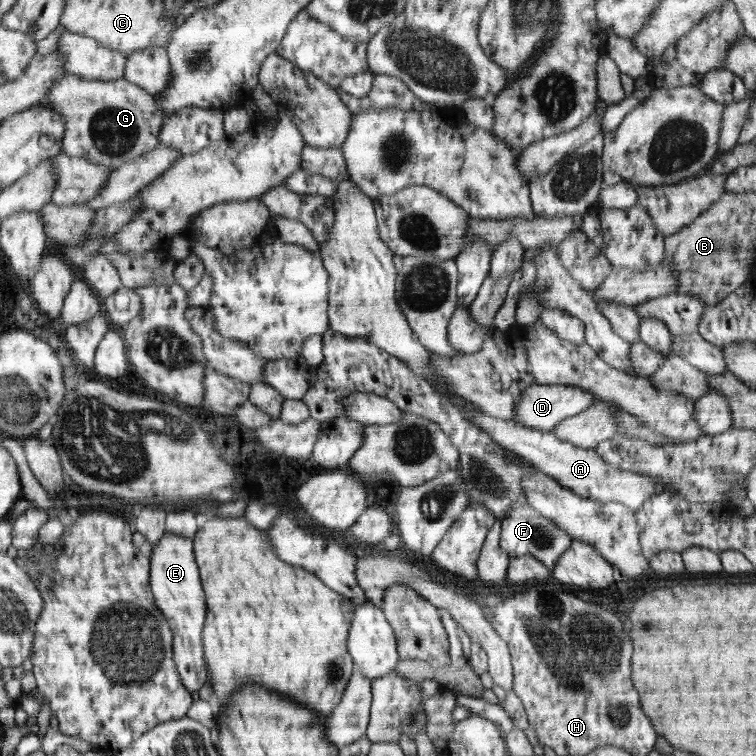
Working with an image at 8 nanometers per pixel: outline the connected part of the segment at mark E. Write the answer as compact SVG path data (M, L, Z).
M166 532L152 548L153 568L150 588L153 588L158 608L165 613L172 628L173 660L181 676L181 684L190 692L198 692L207 682L207 668L203 632L205 628L206 603L200 569L194 562L192 539Z

